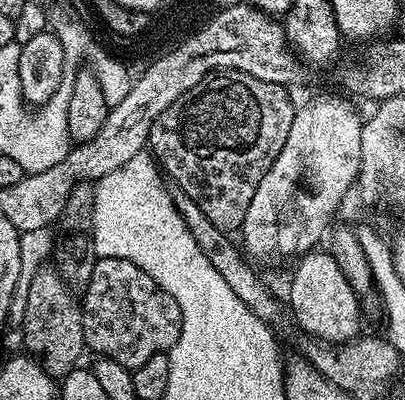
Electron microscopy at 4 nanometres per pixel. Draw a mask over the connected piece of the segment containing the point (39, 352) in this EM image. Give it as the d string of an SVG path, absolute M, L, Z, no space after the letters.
M42 268L30 280L22 329L27 353L38 359L51 378L63 380L71 370L77 369L76 361L86 354L81 303L55 268Z

